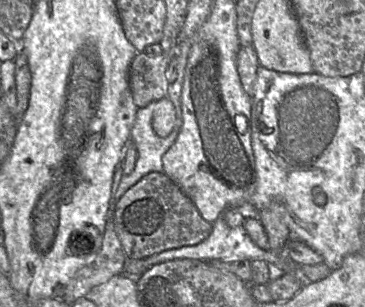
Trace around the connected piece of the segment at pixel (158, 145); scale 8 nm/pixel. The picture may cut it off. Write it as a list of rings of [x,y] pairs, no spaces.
[[[152,101],[148,105],[138,108],[136,118],[131,131],[131,139],[137,149],[137,160],[134,170],[129,175],[123,175],[114,200],[120,199],[125,192],[134,186],[141,178],[151,172],[163,172],[163,155],[170,149],[175,142],[181,126],[182,126],[182,114],[176,114],[176,123],[169,136],[159,137],[152,127],[152,114],[157,101]]]

